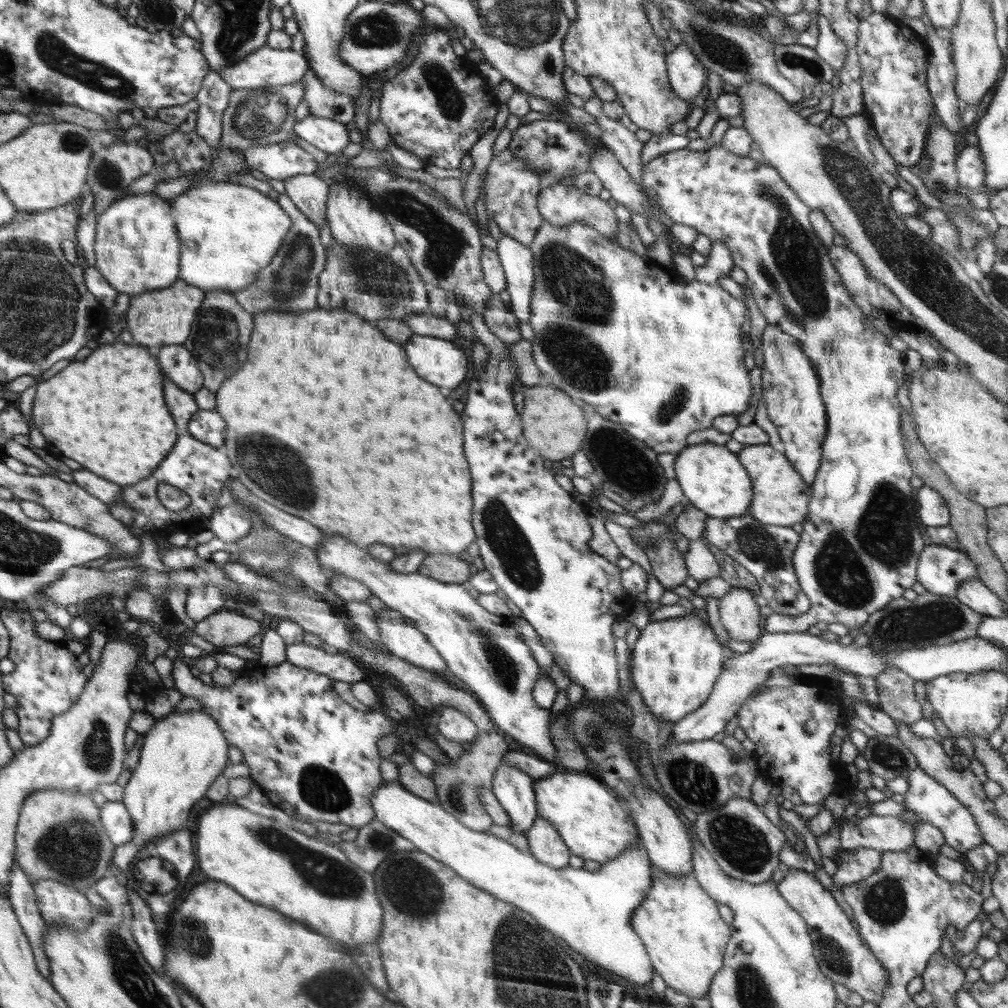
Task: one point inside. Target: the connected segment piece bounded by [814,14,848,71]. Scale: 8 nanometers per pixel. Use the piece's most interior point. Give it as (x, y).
(833, 50)

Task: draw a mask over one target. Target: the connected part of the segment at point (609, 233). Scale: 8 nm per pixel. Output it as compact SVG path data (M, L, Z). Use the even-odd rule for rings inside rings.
M559 181L549 188L541 190L537 208L542 219L554 228L562 229L562 227L568 227L568 225L580 221L580 223L592 227L602 237L618 237L618 222L614 209L609 206L608 202L602 201L599 197L584 195L578 191L572 181Z

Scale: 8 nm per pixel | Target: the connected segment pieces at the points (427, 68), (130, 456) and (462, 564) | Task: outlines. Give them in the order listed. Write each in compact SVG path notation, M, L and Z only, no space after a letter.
M437 29L426 33L423 39L414 61L384 83L379 98L380 121L387 126L393 144L415 154L424 167L434 164L438 168L458 168L462 158L494 126L500 102L478 66L466 55L454 52L454 36L450 32Z
M122 342L102 344L86 360L38 383L32 416L47 444L122 486L151 476L180 434L164 402L156 356L144 346Z
M461 554L426 555L417 572L448 584L466 583L471 577L470 559Z

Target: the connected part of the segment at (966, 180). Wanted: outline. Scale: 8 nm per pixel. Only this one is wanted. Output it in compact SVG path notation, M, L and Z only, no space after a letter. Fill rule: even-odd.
M979 146L965 147L957 157L955 169L959 185L973 190L983 188L985 164Z

